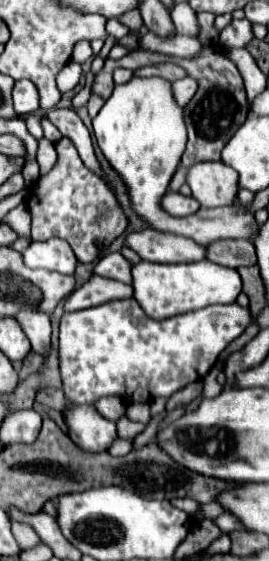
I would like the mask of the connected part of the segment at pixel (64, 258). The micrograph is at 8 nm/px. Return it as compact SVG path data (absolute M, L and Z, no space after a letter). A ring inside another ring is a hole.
M51 237L49 241L31 241L23 251L25 265L31 269L49 269L63 275L73 275L77 257L67 241Z

